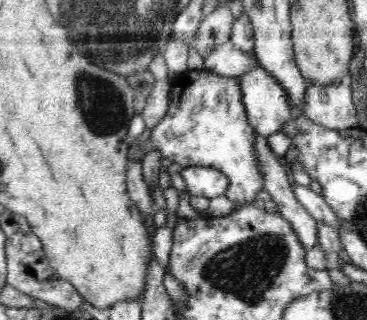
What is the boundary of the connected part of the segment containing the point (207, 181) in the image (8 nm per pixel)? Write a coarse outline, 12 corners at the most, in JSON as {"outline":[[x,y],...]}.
{"outline":[[214,167],[179,173],[191,196],[219,197],[230,179]]}

